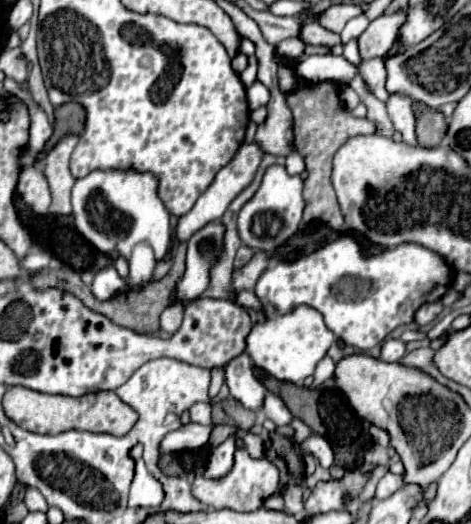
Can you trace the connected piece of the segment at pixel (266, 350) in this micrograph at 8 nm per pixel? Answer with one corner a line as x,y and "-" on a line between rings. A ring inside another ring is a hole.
300,305
290,313
282,313
278,317
254,323
252,331
246,337
246,353
252,357
256,367
264,369
278,381
302,385
304,379
314,375
316,365
326,355
334,339
336,337
326,327
324,317
316,309

